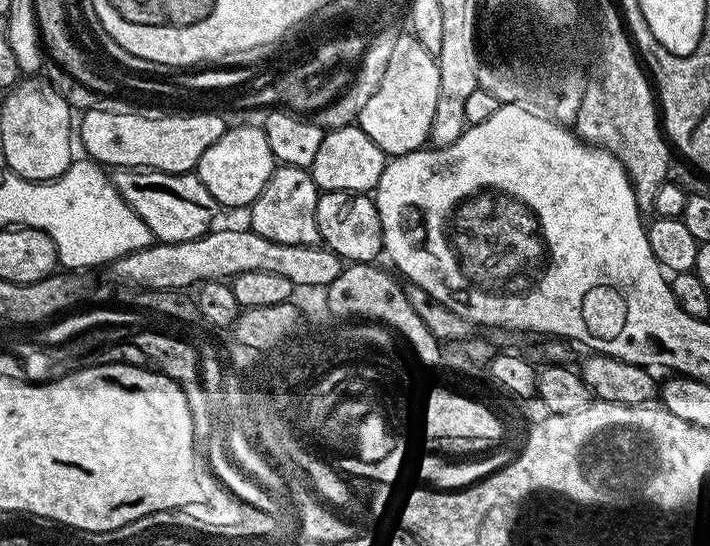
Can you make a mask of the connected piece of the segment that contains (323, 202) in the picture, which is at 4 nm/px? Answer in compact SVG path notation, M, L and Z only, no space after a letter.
M362 192L319 193L317 202L317 228L323 247L339 256L344 262L370 264L384 250L382 222L378 218L376 201L371 195Z

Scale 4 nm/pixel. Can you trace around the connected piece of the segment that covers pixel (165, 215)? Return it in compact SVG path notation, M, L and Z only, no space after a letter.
M117 169L112 177L123 200L146 222L147 228L159 243L184 243L202 237L209 231L211 220L220 208L199 176L192 172Z

